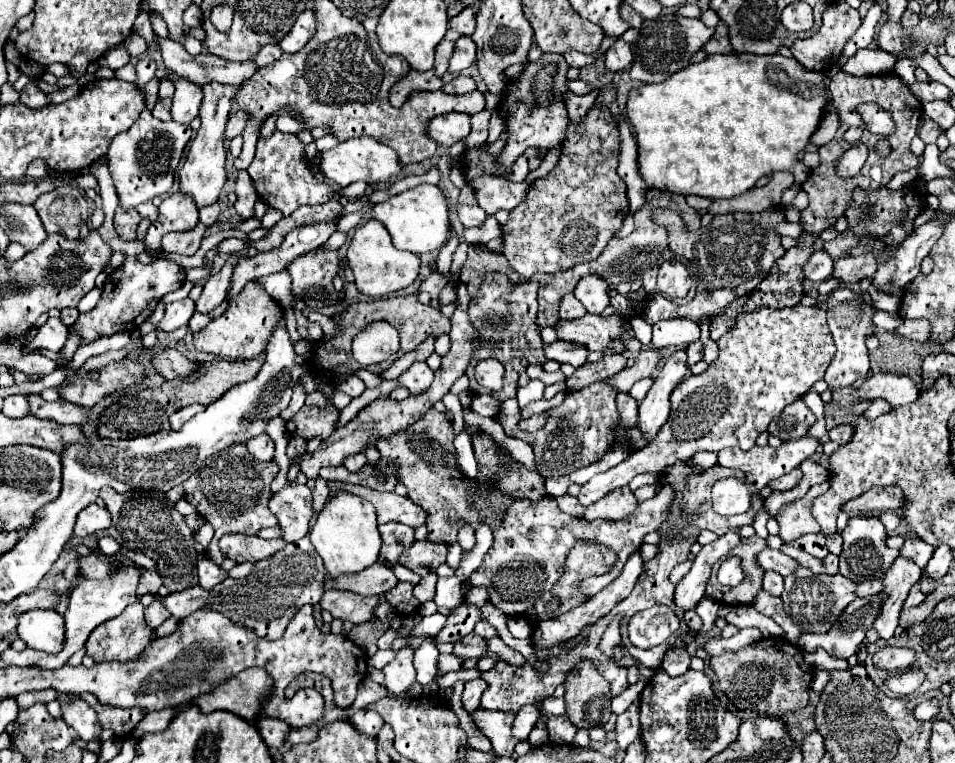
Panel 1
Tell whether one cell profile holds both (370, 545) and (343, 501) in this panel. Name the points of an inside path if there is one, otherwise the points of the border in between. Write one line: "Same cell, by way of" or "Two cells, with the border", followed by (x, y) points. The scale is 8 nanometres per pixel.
Same cell, by way of (365, 522)

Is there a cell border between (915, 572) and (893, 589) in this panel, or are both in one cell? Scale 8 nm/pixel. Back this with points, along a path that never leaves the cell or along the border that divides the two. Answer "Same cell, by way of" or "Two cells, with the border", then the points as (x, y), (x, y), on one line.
Same cell, by way of (905, 583)

